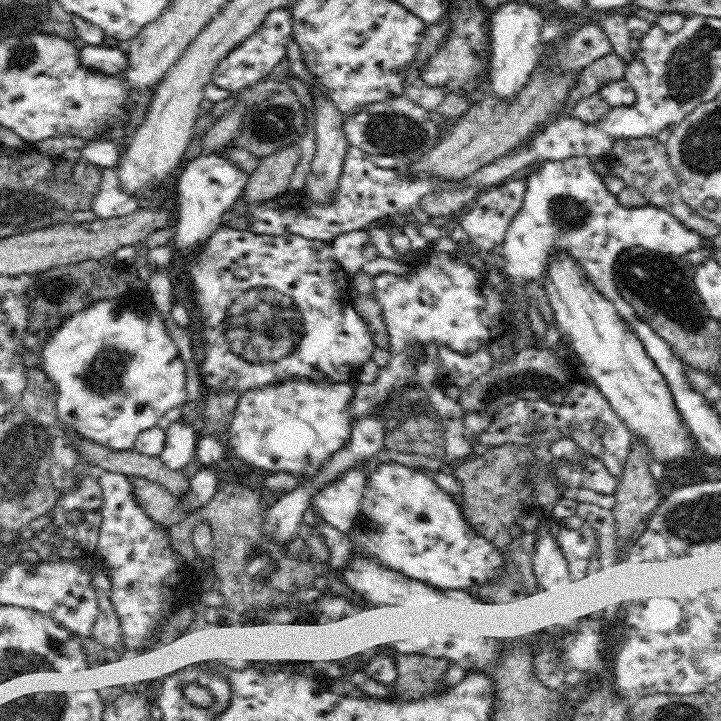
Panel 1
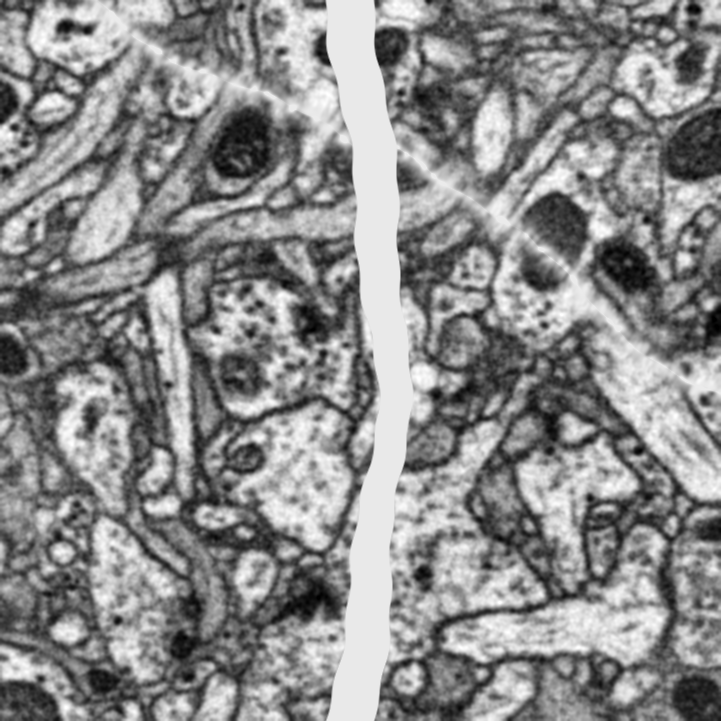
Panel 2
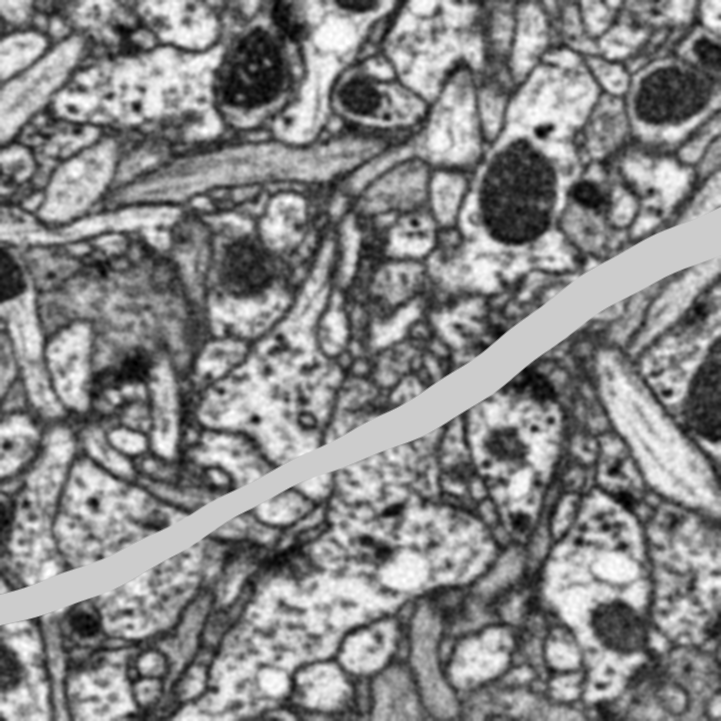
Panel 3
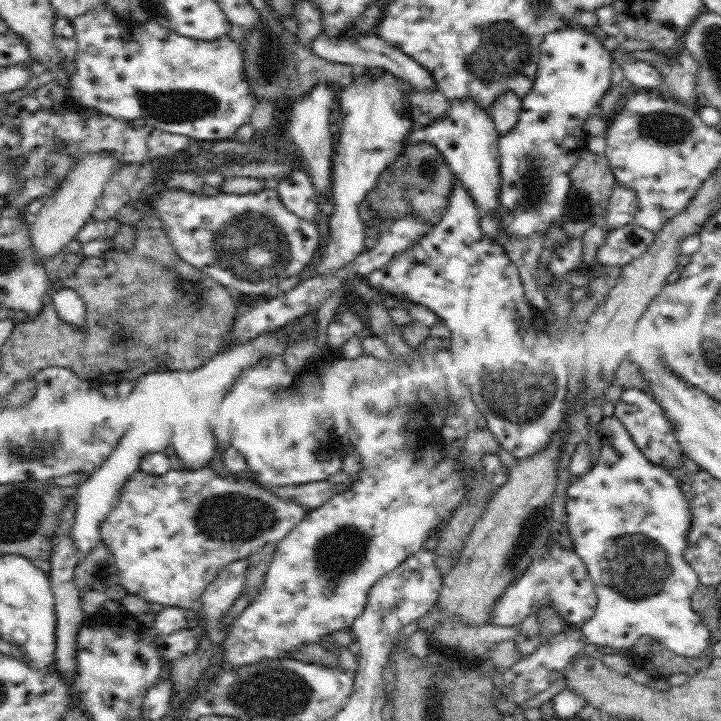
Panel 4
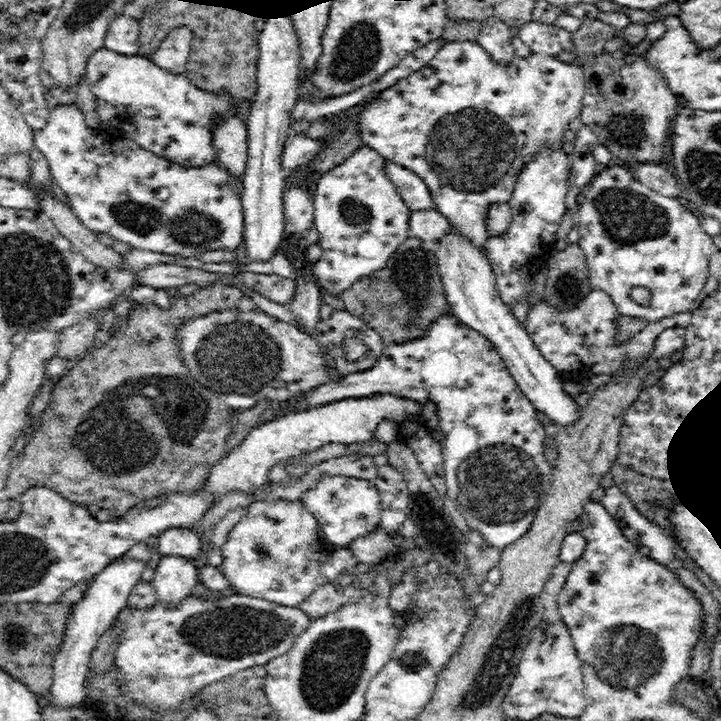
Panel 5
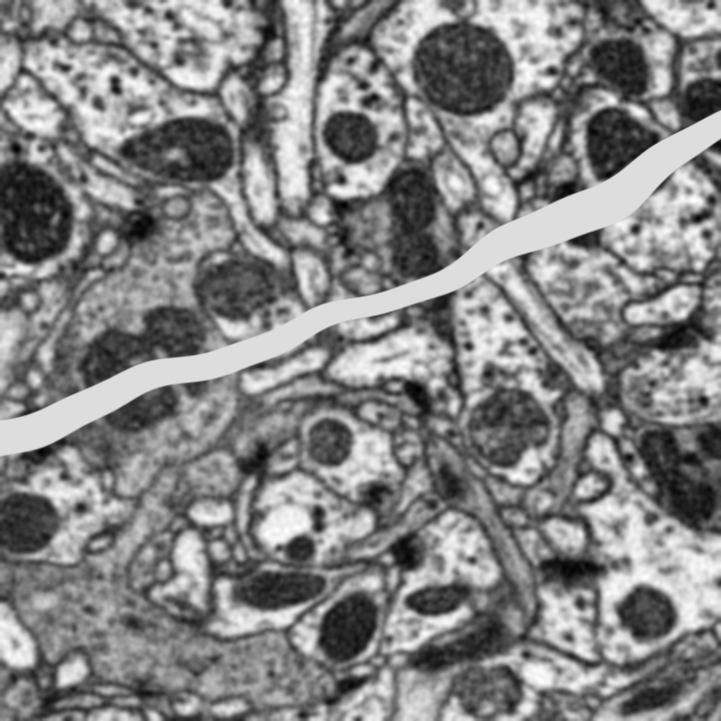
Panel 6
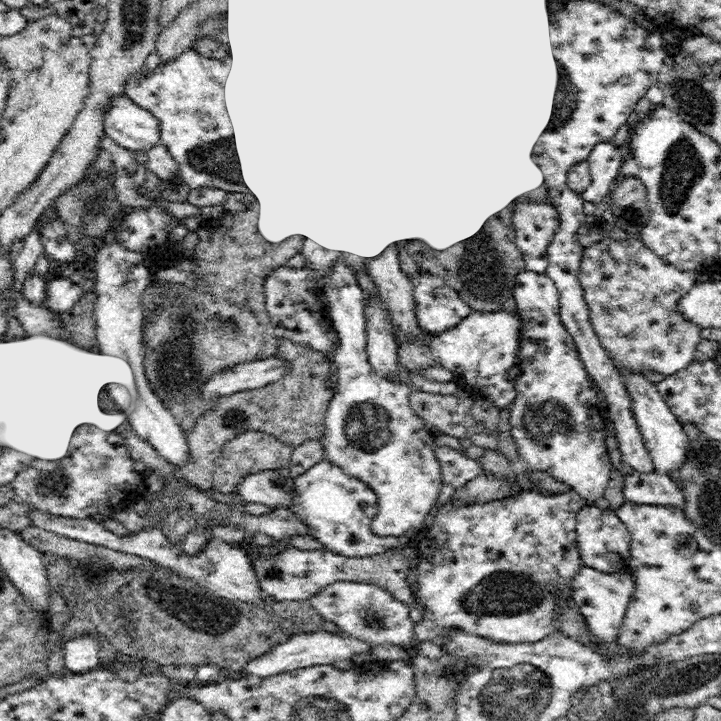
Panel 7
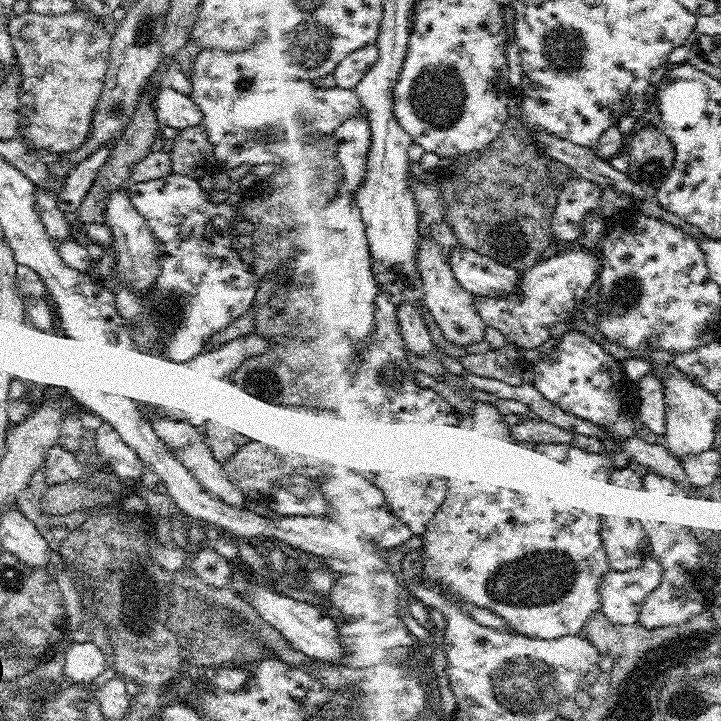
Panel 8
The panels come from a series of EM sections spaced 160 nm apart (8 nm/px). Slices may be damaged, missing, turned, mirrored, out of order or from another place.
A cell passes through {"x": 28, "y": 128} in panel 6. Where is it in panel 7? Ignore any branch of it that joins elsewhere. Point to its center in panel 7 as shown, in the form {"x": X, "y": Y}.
{"x": 136, "y": 130}

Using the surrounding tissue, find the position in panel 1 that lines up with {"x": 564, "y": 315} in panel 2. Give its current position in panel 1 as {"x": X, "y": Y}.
{"x": 567, "y": 302}

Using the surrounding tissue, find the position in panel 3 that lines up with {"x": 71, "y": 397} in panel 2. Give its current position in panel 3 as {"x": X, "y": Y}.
{"x": 50, "y": 318}

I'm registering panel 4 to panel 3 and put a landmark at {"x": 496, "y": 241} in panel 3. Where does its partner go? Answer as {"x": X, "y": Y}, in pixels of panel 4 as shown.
{"x": 506, "y": 222}

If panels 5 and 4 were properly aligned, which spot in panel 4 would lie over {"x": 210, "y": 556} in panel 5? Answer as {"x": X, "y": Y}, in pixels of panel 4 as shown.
{"x": 229, "y": 443}

